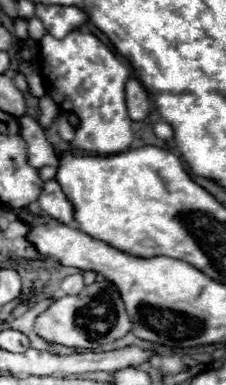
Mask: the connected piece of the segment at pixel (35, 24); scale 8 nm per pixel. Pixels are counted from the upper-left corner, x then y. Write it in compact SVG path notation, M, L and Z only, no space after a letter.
M32 17L30 21L28 21L28 35L34 39L34 43L38 45L38 41L44 37L44 25L42 25L42 21L40 19L36 19L36 17Z

